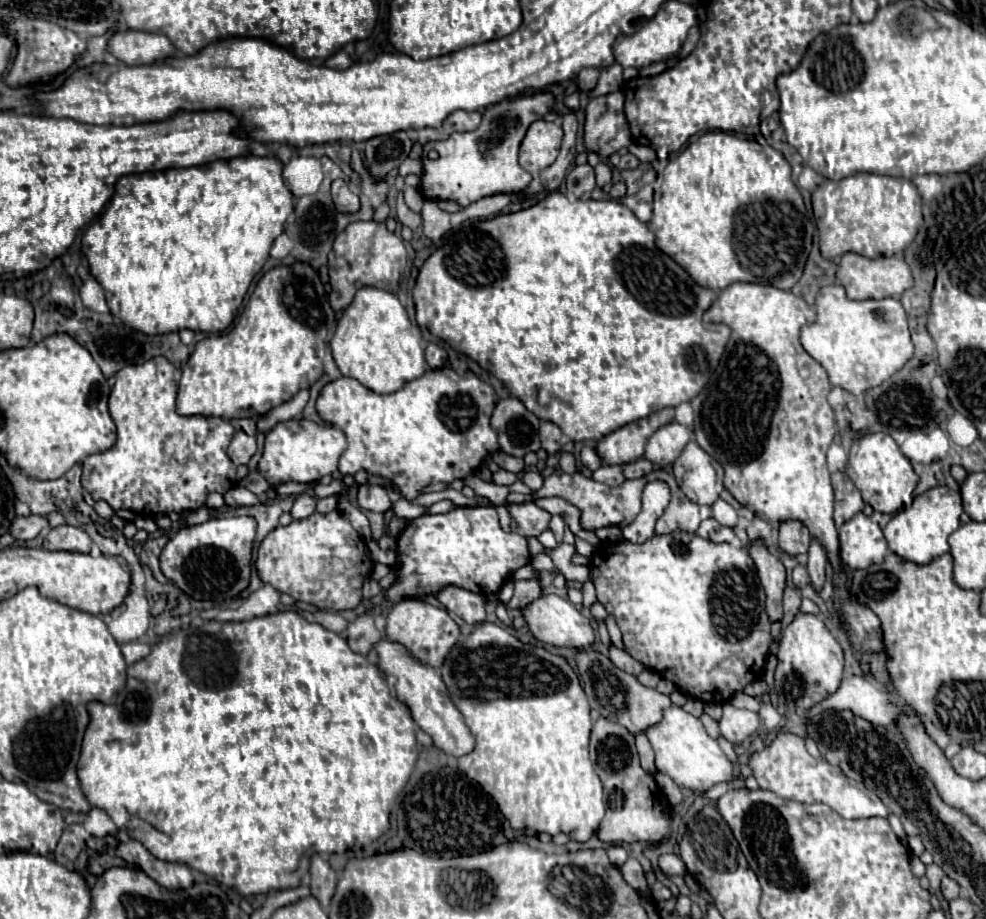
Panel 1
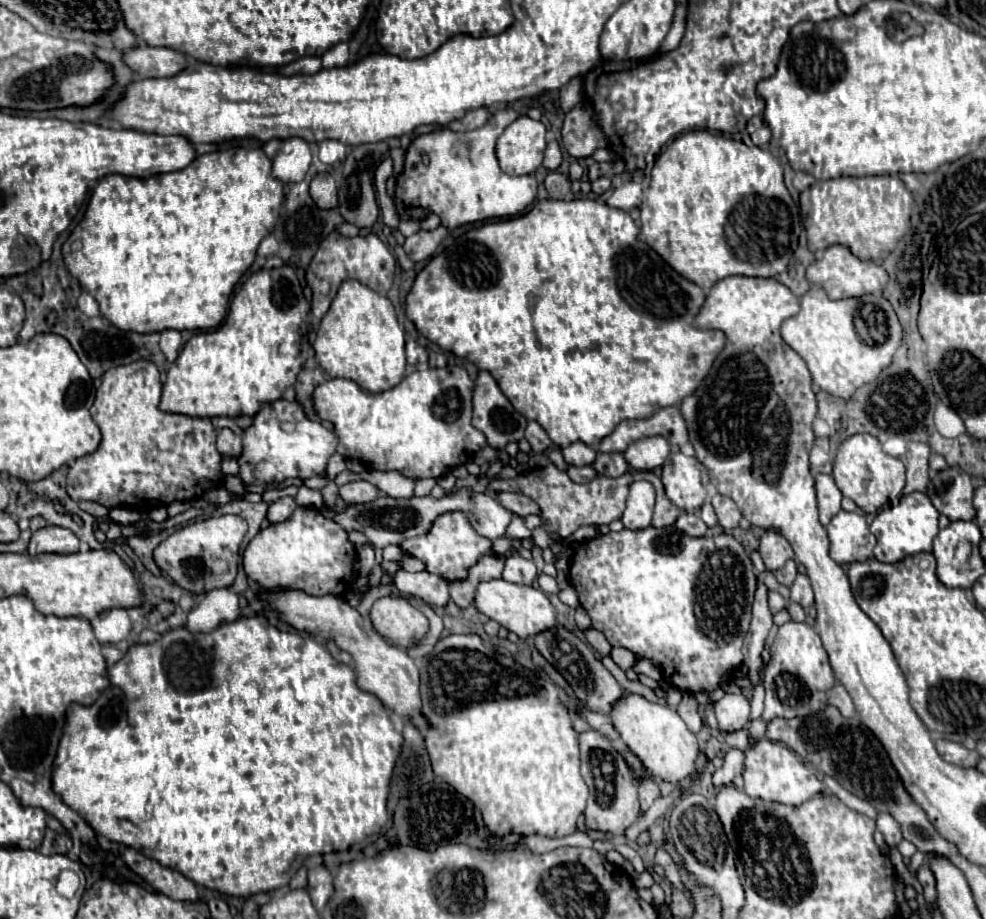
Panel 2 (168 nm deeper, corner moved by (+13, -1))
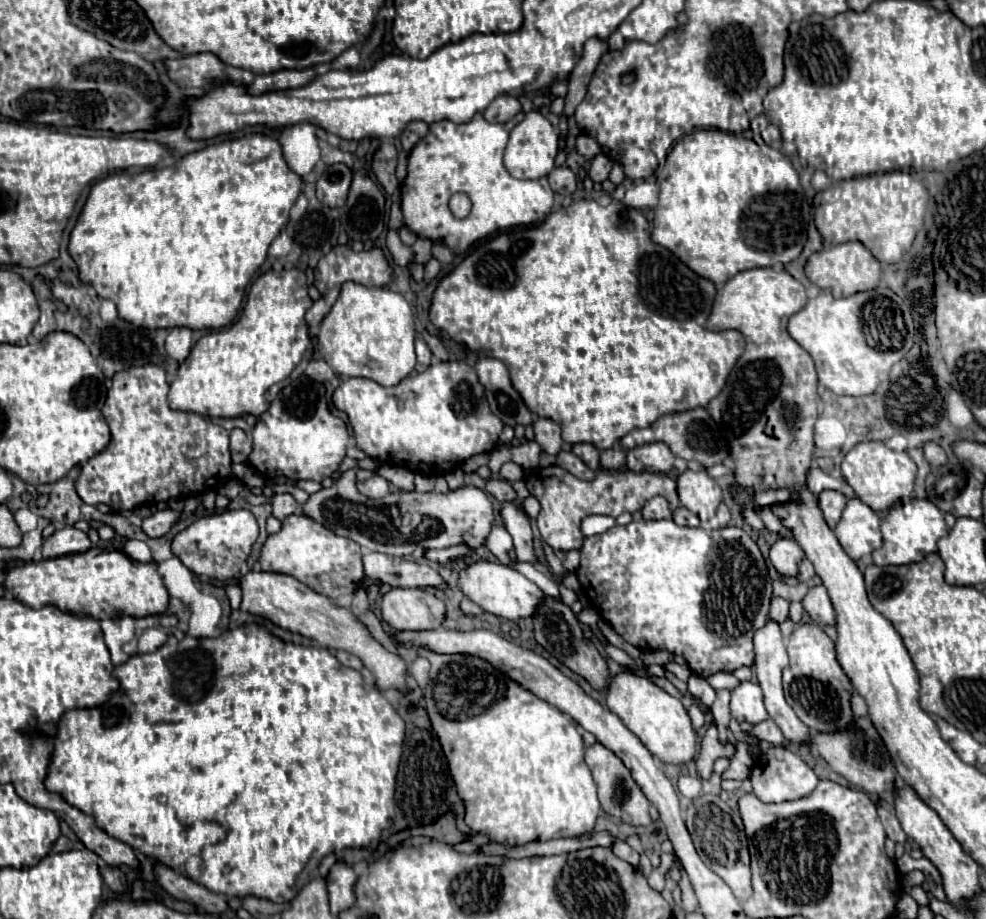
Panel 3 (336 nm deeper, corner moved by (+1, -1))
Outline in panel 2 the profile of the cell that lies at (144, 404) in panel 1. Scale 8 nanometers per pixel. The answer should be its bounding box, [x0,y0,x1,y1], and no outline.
[67,360,223,510]

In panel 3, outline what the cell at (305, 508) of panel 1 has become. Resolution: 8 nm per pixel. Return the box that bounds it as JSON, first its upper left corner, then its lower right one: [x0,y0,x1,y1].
[271,494,301,520]

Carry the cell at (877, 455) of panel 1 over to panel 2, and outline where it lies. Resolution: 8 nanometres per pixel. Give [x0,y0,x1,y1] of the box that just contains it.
[833,434,905,512]

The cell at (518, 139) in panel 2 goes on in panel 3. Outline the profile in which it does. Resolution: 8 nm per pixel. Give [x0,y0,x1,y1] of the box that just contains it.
[505,112,559,178]

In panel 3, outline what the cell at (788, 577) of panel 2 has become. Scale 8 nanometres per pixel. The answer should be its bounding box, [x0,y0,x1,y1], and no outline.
[797,558,815,582]

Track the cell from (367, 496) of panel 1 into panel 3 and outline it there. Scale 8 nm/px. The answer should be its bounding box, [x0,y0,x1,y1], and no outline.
[357,476,389,498]

